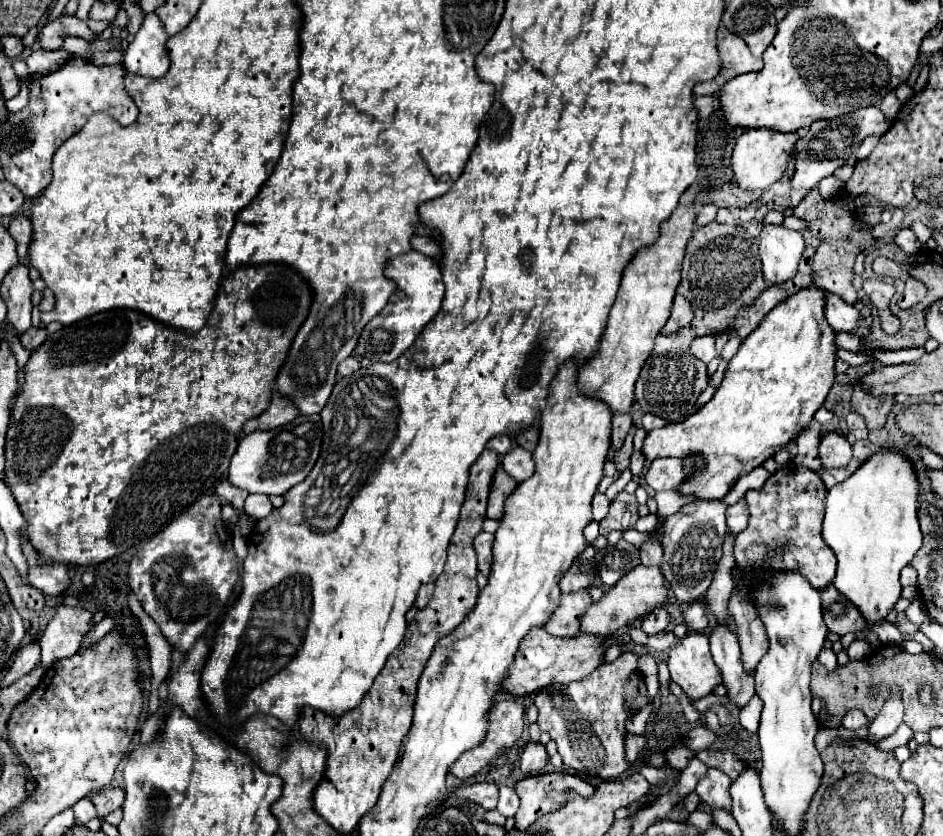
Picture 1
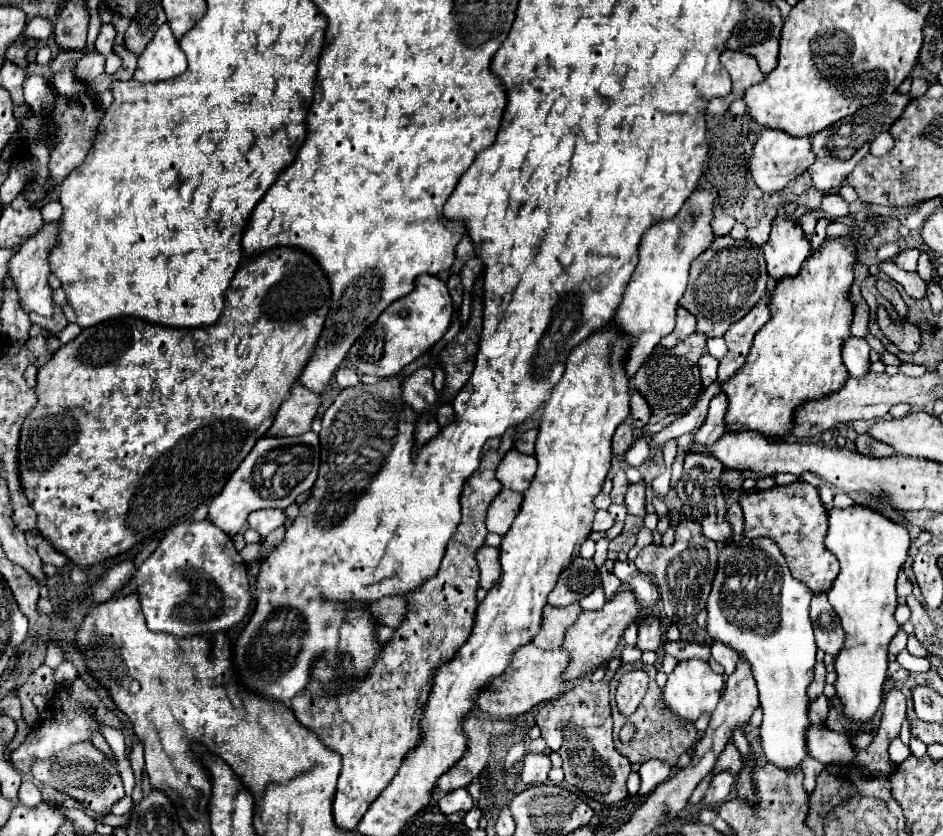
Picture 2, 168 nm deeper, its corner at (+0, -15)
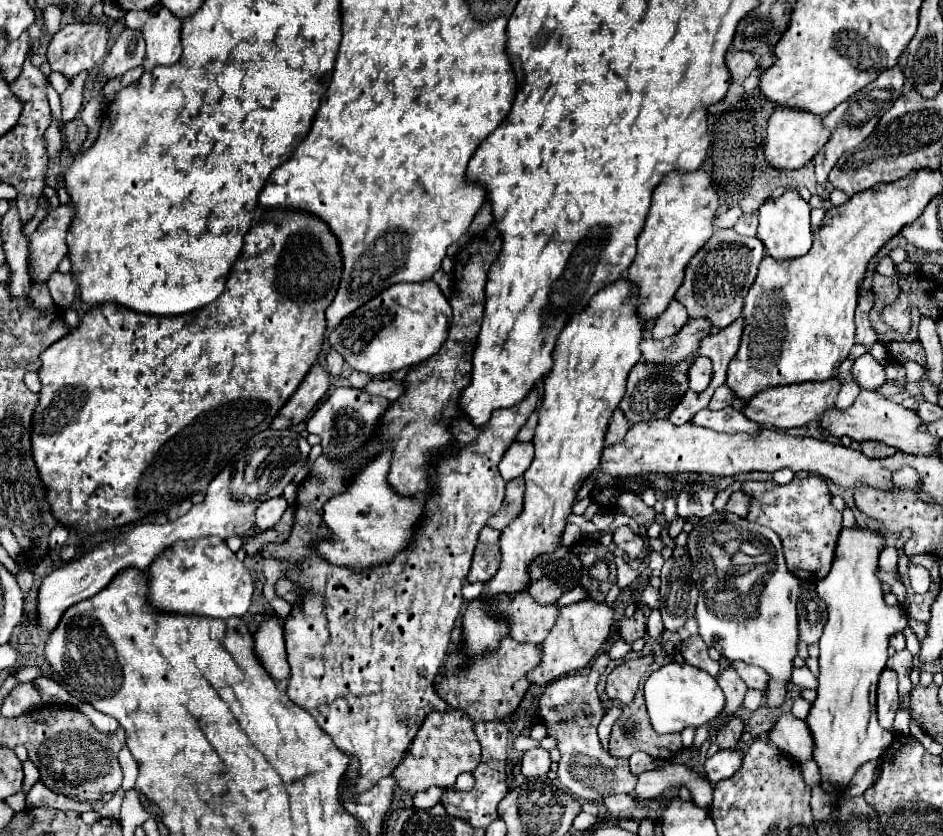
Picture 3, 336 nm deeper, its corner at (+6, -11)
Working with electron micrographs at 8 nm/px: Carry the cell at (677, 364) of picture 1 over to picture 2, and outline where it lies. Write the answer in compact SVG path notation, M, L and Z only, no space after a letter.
M694 332L672 348L664 348L658 344L654 348L654 352L648 356L648 360L642 364L642 368L638 368L638 372L634 374L634 378L632 378L634 388L646 398L646 402L652 408L652 422L662 420L668 414L682 416L698 400L698 396L702 392L698 360L704 352L708 352L706 340L708 340L706 336L702 336L700 332Z

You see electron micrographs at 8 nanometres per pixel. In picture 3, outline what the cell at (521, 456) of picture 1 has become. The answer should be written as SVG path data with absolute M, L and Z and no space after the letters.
M514 442L506 450L504 458L500 460L498 470L500 470L500 474L502 474L502 478L506 482L514 480L514 478L520 478L526 472L526 468L532 464L532 458L534 458L534 446L532 446L532 442L526 442L526 444Z

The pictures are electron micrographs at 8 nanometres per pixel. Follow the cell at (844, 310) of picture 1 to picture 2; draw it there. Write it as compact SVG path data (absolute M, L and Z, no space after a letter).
M848 338L846 344L844 344L844 364L850 372L850 376L854 378L860 378L860 376L866 376L870 372L870 346L866 340L862 338Z

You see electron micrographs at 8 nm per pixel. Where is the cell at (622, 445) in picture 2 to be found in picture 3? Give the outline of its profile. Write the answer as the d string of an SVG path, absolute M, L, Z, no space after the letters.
M616 410L616 412L612 414L612 418L610 418L610 424L608 424L606 444L618 444L620 440L624 440L628 428L630 428L630 424L628 424L626 416L624 416L620 410Z

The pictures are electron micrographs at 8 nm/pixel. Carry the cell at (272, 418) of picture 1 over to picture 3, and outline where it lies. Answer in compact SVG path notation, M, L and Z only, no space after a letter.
M314 364L310 372L304 376L298 390L290 396L290 400L276 414L272 428L284 430L292 424L306 420L308 414L314 410L314 406L320 402L320 398L326 394L328 386L330 386L328 372L320 364Z

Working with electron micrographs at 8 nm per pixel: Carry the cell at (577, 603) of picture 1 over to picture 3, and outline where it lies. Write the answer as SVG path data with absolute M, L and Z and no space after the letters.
M528 592L516 596L500 596L492 608L498 616L510 622L510 636L518 642L542 644L560 614L558 604L540 606Z

